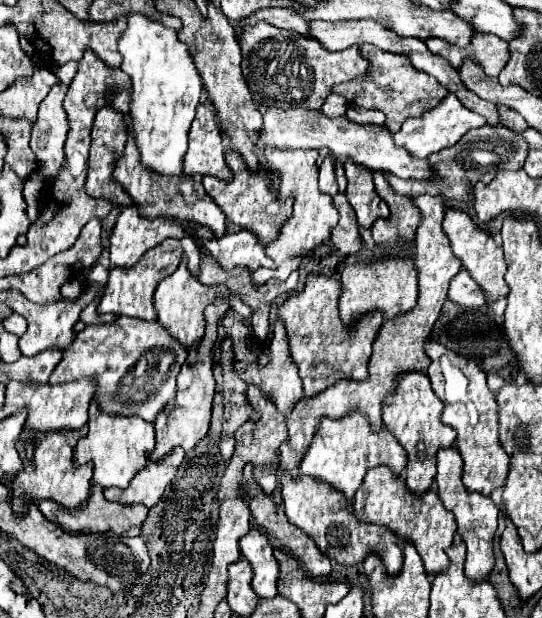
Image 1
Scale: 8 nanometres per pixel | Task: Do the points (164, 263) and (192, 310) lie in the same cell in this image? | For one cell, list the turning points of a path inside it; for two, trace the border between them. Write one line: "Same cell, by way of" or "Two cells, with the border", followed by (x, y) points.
Two cells, with the border (156, 319), (157, 311), (153, 302), (155, 290), (162, 279), (171, 275), (178, 268), (179, 262), (185, 254)

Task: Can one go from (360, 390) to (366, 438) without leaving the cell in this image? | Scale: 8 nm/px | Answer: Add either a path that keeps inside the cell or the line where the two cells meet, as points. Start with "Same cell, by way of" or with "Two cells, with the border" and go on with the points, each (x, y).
Two cells, with the border (324, 417), (341, 419), (348, 415), (350, 411), (360, 410), (365, 416), (368, 416), (375, 432), (378, 432), (383, 426)

